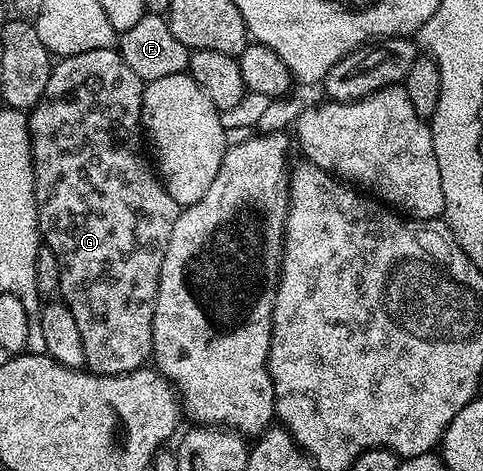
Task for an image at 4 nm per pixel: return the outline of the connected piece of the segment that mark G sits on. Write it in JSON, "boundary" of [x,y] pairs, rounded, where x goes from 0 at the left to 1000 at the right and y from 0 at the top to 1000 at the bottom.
{"boundary":[[[240,104],[190,106],[128,121],[126,132],[108,142],[97,170],[97,187],[81,212],[81,221],[58,236],[60,295],[64,297],[64,331],[68,333],[68,406],[77,427],[77,484],[85,490],[91,520],[114,535],[114,552],[122,552],[124,639],[147,654],[155,671],[155,688],[164,688],[164,713],[172,722],[172,756],[176,777],[195,794],[267,794],[273,786],[294,783],[311,766],[317,747],[317,682],[321,679],[321,637],[329,620],[329,586],[337,569],[337,544],[346,535],[346,518],[354,510],[354,484],[362,484],[362,467],[375,456],[377,439],[335,395],[331,376],[319,355],[284,316],[296,301],[292,263],[292,195],[296,176],[271,144],[253,127]]]}

